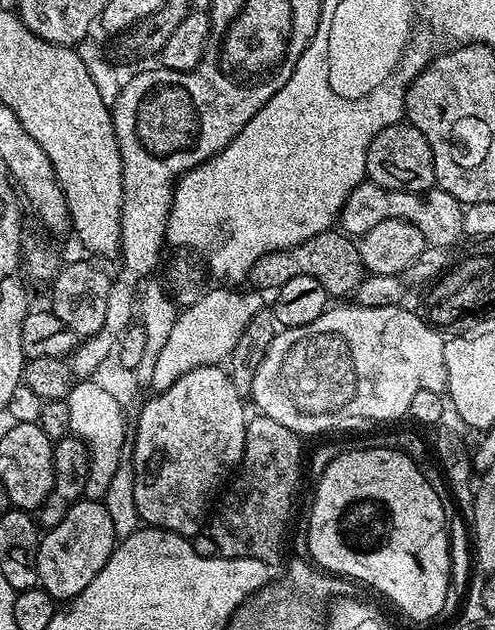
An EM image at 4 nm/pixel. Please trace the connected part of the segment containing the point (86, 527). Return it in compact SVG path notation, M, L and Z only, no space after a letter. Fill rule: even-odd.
M82 498L70 509L59 525L48 528L37 544L37 581L55 601L74 599L107 565L119 540L115 535L111 516L101 501Z

